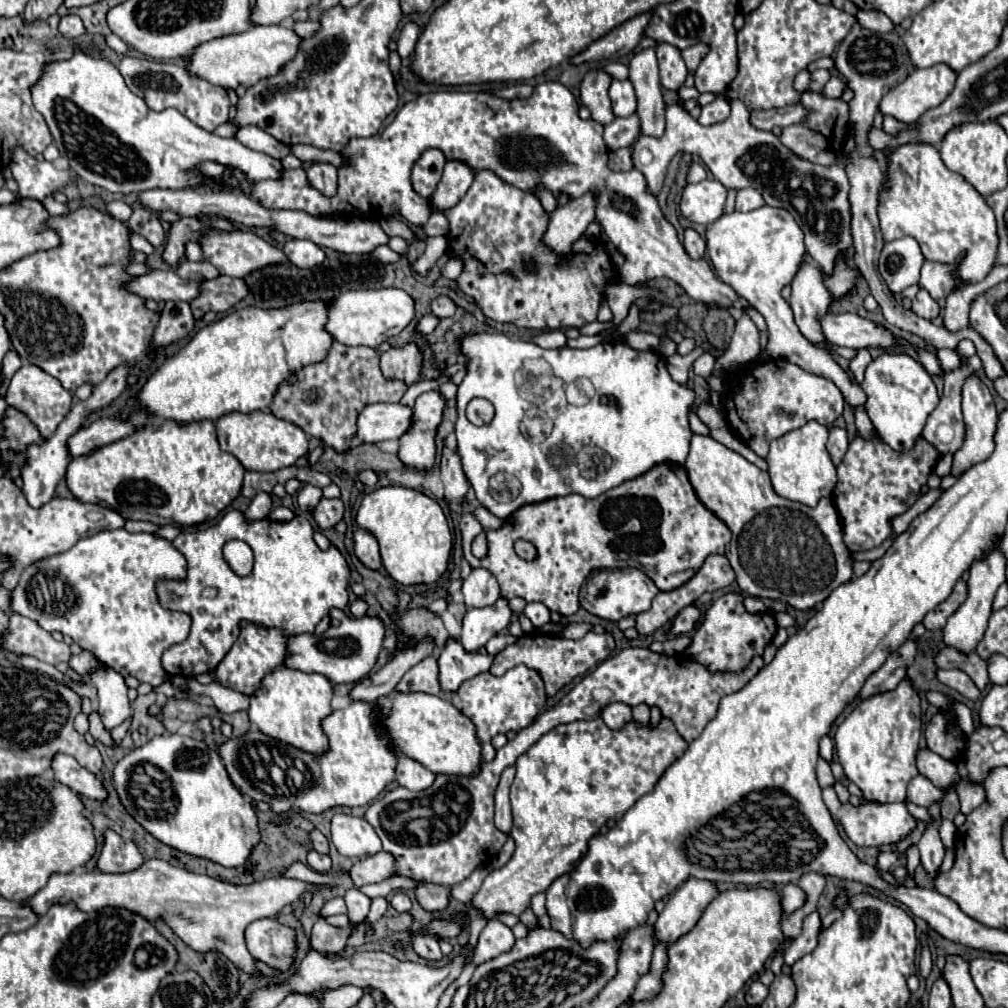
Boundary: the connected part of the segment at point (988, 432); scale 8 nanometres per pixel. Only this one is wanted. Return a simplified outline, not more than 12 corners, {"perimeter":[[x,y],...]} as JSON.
{"perimeter":[[977,377],[963,385],[965,439],[953,477],[987,461],[995,447],[995,403]]}

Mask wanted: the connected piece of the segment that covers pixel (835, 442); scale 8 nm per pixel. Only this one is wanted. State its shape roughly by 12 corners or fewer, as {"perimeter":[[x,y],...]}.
{"perimeter":[[829,429],[827,451],[835,465],[847,451],[847,431]]}

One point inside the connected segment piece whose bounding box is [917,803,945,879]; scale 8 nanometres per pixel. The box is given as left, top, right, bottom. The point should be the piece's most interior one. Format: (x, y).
(932, 850)

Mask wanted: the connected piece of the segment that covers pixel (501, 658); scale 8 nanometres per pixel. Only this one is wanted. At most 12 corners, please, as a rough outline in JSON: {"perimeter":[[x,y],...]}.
{"perimeter":[[533,631],[497,653],[489,673],[515,665],[541,675],[547,697],[605,661],[609,633],[573,641]]}

